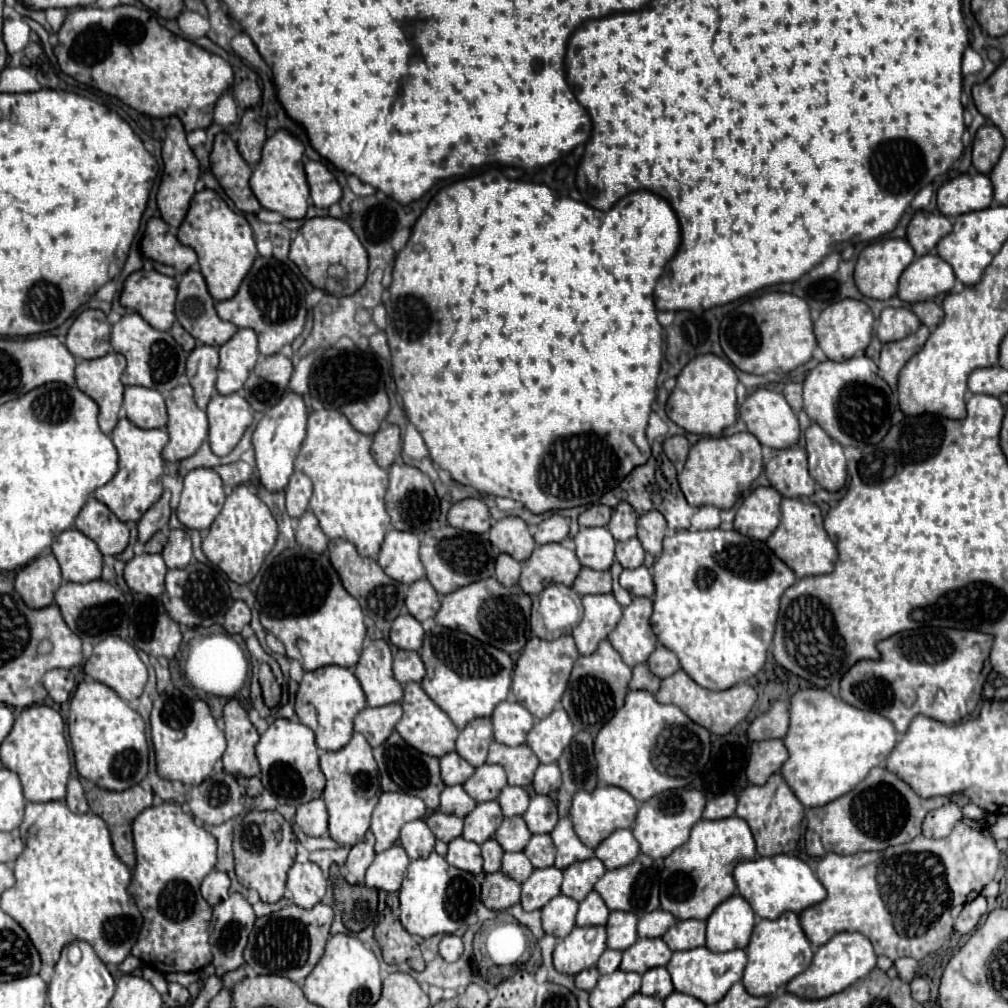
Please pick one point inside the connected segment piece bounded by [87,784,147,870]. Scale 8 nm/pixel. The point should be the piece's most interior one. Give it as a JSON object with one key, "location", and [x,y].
{"location":[118,809]}

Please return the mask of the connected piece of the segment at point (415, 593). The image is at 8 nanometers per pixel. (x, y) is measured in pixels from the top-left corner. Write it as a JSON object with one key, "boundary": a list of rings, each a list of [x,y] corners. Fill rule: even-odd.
{"boundary":[[[421,578],[421,580],[417,580],[417,582],[413,582],[409,586],[405,606],[407,606],[411,616],[415,616],[417,620],[423,622],[423,620],[427,620],[427,618],[437,614],[441,602],[439,602],[439,596],[433,590],[431,582],[427,578]]]}

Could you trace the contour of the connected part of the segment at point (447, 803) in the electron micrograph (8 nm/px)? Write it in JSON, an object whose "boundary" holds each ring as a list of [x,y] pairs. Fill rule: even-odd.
{"boundary":[[[447,786],[441,792],[439,810],[443,814],[453,814],[453,816],[465,818],[475,806],[477,806],[477,802],[463,790],[463,786]]]}

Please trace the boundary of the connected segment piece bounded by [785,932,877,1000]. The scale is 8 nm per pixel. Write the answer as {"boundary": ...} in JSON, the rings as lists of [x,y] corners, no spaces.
{"boundary":[[[839,932],[815,952],[811,966],[803,974],[795,976],[785,988],[787,992],[799,998],[807,998],[807,1000],[827,998],[831,994],[845,990],[855,980],[867,976],[875,968],[875,964],[877,964],[877,956],[873,952],[873,944],[869,938],[865,938],[859,932]]]}

